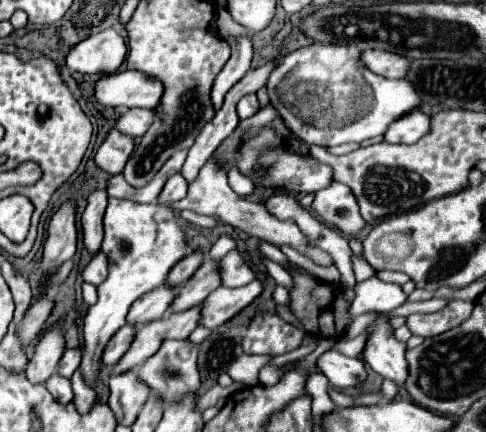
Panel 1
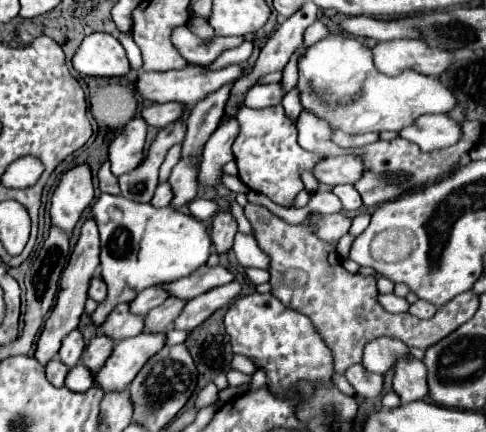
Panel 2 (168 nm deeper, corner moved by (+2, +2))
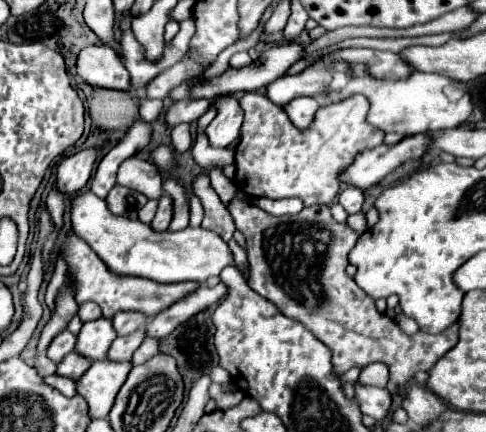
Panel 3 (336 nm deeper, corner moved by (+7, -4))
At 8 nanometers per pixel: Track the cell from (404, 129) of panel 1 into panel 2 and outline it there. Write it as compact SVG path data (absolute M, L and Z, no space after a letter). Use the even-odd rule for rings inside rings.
M422 116L418 124L404 128L400 136L410 142L416 142L422 152L430 152L456 144L462 138L462 128L456 120L448 116Z

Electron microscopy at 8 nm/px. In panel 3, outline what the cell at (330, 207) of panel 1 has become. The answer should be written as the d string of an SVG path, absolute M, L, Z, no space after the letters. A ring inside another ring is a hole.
M343 188L337 196L337 202L347 210L347 214L357 214L363 204L363 192L359 188Z

